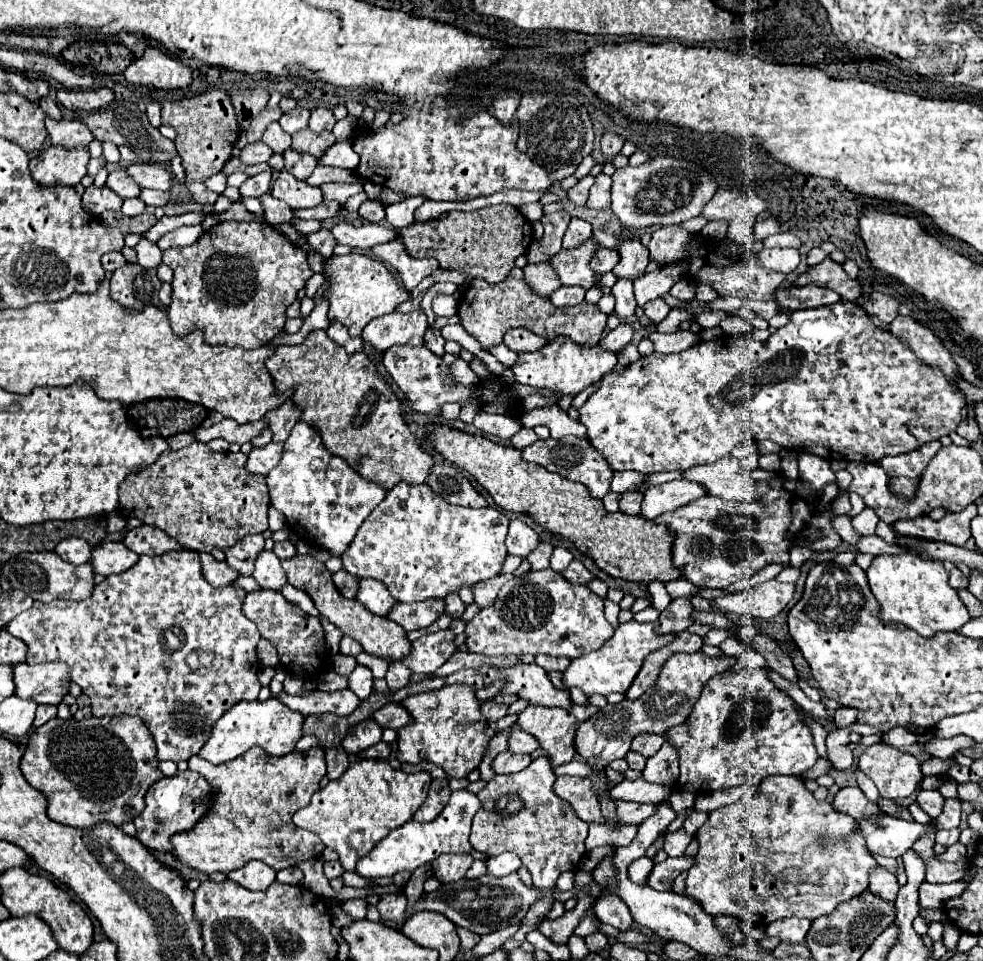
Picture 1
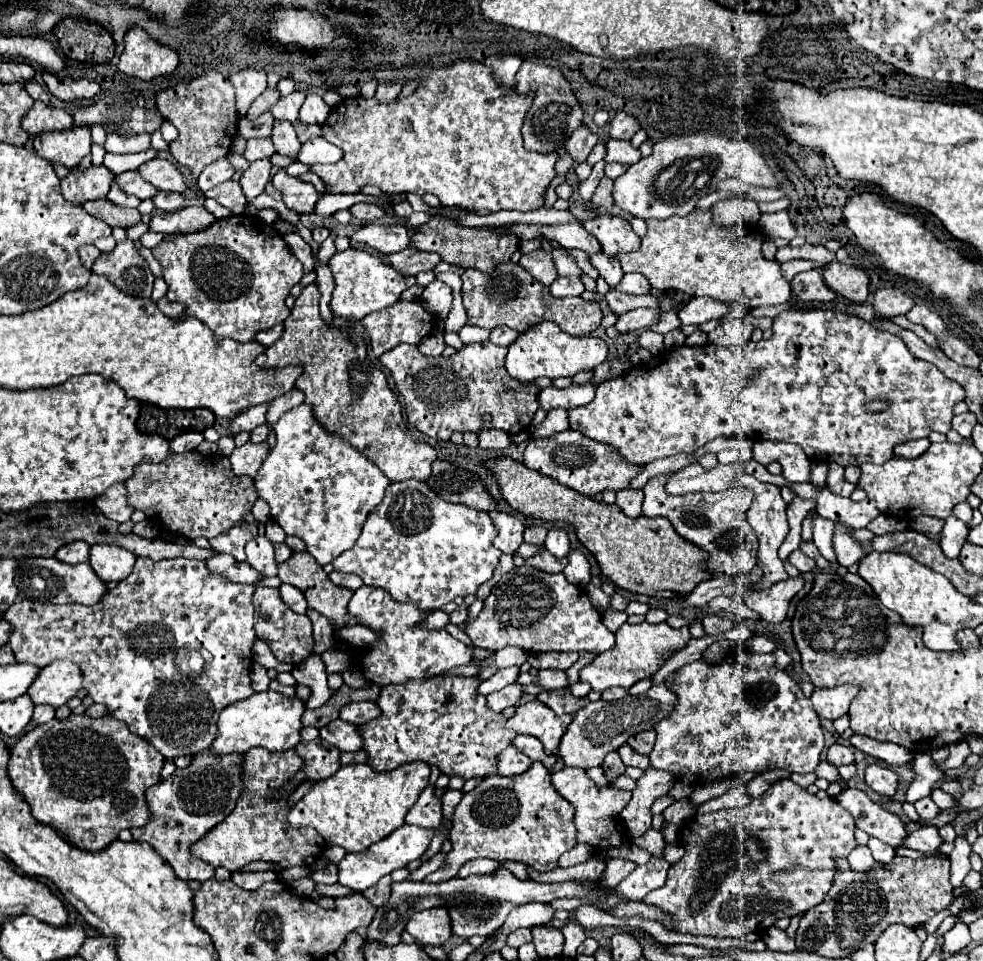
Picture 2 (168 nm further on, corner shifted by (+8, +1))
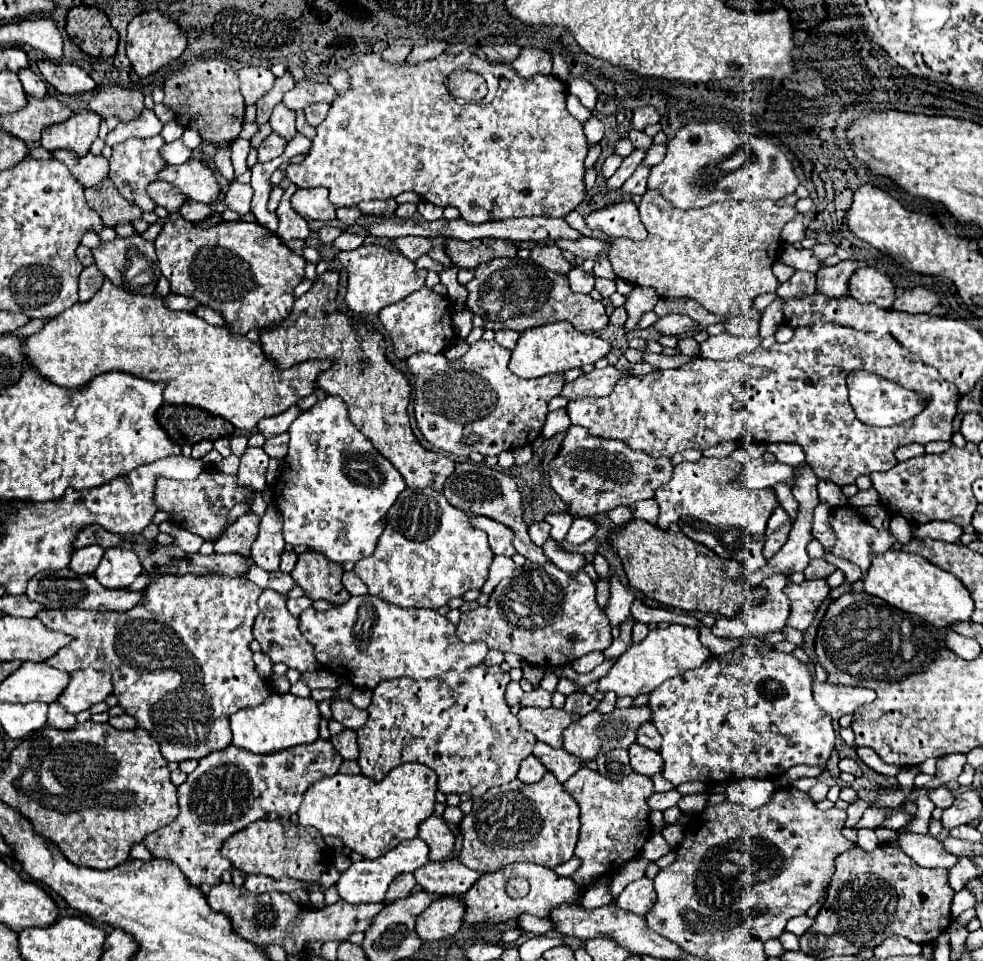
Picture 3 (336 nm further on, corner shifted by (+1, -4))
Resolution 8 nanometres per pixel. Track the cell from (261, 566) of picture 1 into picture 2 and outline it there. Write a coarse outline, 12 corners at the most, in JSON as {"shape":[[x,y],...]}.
{"shape":[[255,536],[245,546],[247,562],[263,576],[277,576],[273,542]]}

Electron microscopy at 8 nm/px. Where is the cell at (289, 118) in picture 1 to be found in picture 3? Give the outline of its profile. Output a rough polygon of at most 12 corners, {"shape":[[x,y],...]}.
{"shape":[[302,79],[284,95],[292,111],[310,103],[330,105],[336,91],[330,83]]}

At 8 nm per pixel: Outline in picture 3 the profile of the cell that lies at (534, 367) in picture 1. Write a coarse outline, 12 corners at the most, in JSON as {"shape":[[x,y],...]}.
{"shape":[[568,321],[520,333],[522,379],[594,365],[610,343]]}

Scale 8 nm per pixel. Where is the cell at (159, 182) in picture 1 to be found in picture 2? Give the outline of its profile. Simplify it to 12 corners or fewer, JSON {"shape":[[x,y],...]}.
{"shape":[[167,158],[137,170],[157,190],[185,192],[183,174]]}

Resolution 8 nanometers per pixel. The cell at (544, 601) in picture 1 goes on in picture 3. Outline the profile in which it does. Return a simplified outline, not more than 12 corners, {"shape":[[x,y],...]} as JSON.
{"shape":[[524,563],[456,635],[536,667],[612,645],[592,579]]}

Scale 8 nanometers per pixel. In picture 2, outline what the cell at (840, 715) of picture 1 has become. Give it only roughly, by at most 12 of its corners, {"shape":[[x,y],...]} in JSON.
{"shape":[[855,684],[815,688],[811,704],[821,718],[845,716]]}

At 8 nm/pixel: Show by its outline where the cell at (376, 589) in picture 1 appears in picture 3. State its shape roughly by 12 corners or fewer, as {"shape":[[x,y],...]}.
{"shape":[[308,609],[318,663],[360,689],[484,663],[432,609]]}

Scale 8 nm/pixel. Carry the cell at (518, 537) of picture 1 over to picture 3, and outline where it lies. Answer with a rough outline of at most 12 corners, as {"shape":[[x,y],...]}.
{"shape":[[482,515],[470,517],[472,525],[488,535],[496,555],[516,555],[514,531]]}

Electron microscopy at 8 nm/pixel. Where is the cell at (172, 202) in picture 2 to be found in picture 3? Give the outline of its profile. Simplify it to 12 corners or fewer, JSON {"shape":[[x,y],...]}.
{"shape":[[192,199],[178,211],[186,221],[196,223],[210,217],[210,205]]}

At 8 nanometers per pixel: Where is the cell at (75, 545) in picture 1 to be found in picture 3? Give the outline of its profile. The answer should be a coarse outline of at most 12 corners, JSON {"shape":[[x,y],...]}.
{"shape":[[88,545],[72,553],[68,567],[94,573],[104,549]]}

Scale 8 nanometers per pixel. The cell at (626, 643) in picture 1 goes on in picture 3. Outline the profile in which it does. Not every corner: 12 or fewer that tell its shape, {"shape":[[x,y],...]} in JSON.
{"shape":[[656,627],[598,679],[618,697],[652,693],[700,667],[698,629]]}

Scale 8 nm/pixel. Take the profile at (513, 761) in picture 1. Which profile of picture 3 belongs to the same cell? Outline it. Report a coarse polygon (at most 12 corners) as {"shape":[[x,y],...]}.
{"shape":[[534,755],[520,763],[518,779],[536,783],[546,767]]}

